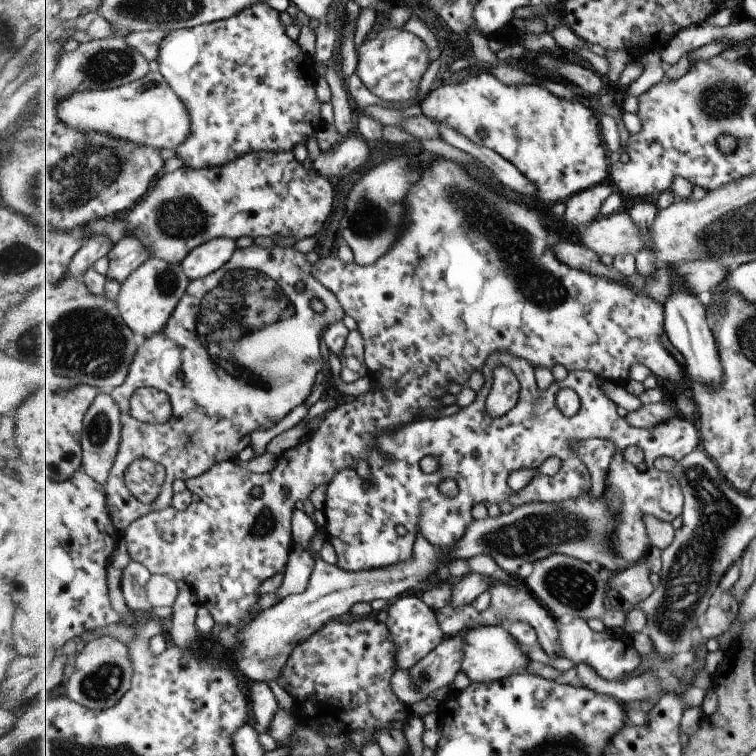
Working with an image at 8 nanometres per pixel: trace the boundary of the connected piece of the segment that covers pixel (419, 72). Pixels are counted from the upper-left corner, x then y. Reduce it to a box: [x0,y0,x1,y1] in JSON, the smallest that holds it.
[355,28,431,104]

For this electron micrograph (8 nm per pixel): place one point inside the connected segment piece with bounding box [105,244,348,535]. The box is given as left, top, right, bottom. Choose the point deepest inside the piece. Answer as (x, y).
(215, 411)

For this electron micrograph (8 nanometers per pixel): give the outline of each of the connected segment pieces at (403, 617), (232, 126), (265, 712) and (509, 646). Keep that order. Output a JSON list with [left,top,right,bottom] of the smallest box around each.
[[385,595,446,669],[156,1,325,170],[251,681,281,734],[462,627,531,682]]

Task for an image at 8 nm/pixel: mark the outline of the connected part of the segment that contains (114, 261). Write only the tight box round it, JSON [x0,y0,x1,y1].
[106,234,150,285]

